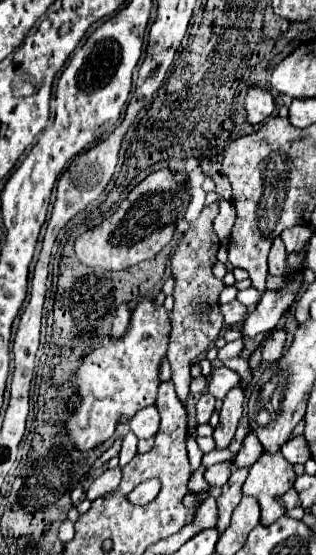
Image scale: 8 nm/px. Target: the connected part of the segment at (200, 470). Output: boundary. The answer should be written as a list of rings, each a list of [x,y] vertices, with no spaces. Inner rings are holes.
[[[200,464],[196,470],[194,470],[194,474],[192,474],[192,478],[190,478],[190,490],[208,490],[210,486],[208,486],[208,482],[204,480],[204,472],[206,472],[206,466],[204,464]]]

